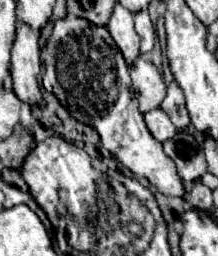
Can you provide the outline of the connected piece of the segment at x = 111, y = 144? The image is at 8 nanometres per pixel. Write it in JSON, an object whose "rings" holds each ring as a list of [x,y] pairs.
{"rings":[[[78,16],[56,20],[40,58],[44,62],[44,88],[52,92],[78,122],[92,126],[98,132],[102,146],[110,150],[124,168],[136,178],[148,178],[164,196],[184,196],[184,186],[174,162],[164,154],[162,144],[144,124],[136,94],[132,92],[128,64],[106,26],[88,24],[88,20]]]}

